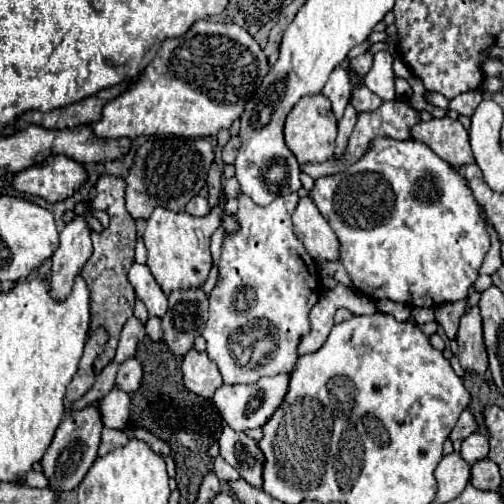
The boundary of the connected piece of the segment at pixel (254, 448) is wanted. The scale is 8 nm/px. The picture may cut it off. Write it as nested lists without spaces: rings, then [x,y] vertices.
[[[224,427],[218,439],[220,455],[226,463],[230,463],[244,481],[252,487],[262,487],[262,469],[264,469],[264,453],[258,447],[258,441],[250,439],[246,433],[238,433],[232,427]]]

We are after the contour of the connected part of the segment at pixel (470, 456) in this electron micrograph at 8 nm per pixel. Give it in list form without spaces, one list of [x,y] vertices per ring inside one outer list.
[[[472,433],[470,437],[466,437],[462,441],[462,449],[460,449],[460,455],[466,463],[476,463],[480,459],[484,459],[488,455],[488,437],[486,435],[478,435],[478,433]]]

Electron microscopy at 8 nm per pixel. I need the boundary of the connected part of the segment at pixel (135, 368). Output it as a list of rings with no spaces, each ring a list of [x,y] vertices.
[[[132,357],[128,361],[124,361],[118,369],[118,375],[116,375],[116,385],[118,389],[126,391],[126,393],[134,393],[138,387],[140,387],[140,381],[142,381],[142,367],[140,363]]]

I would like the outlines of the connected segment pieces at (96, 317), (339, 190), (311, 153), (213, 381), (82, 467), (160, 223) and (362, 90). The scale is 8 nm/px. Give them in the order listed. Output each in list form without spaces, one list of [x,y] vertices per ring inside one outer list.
[[[100,175],[100,179],[96,181],[98,195],[92,201],[92,209],[102,209],[110,217],[110,225],[104,231],[100,231],[100,233],[92,231],[94,253],[82,269],[82,279],[86,281],[88,291],[90,291],[90,329],[104,327],[110,337],[104,345],[104,351],[94,361],[94,373],[100,373],[112,361],[112,357],[116,353],[120,331],[122,331],[124,323],[132,317],[134,303],[136,303],[134,289],[128,283],[126,273],[128,273],[130,265],[134,263],[134,245],[136,245],[138,233],[136,233],[136,221],[124,207],[124,189],[126,189],[126,181],[122,177]]]
[[[380,137],[376,141],[372,141],[368,153],[354,163],[352,167],[348,167],[346,171],[340,171],[336,175],[328,175],[328,177],[320,177],[316,179],[314,189],[310,191],[310,197],[314,199],[314,203],[318,205],[320,213],[326,217],[326,221],[330,223],[330,227],[334,229],[338,241],[340,241],[340,257],[338,261],[344,265],[344,269],[350,275],[350,281],[356,289],[374,289],[376,295],[380,291],[380,299],[390,299],[390,301],[398,301],[404,303],[408,307],[436,307],[440,303],[450,303],[450,301],[458,301],[464,299],[468,295],[470,285],[474,283],[474,279],[478,277],[478,269],[490,249],[490,237],[486,233],[484,221],[480,217],[476,199],[468,187],[468,181],[464,175],[460,175],[458,171],[454,171],[454,167],[450,163],[446,163],[444,159],[440,159],[426,143],[422,141],[392,141],[388,137]]]
[[[324,95],[302,97],[294,105],[294,109],[288,113],[288,119],[284,125],[286,145],[296,155],[300,165],[328,161],[334,155],[334,147],[336,147],[336,127],[338,127],[338,121],[332,113],[332,105],[330,105],[328,97],[324,97]]]
[[[190,349],[182,359],[182,377],[188,391],[206,399],[222,385],[222,375],[216,363],[212,363],[206,353],[198,353],[196,349]]]
[[[98,401],[86,405],[84,409],[70,411],[70,413],[64,415],[60,427],[56,429],[52,445],[48,447],[48,451],[46,451],[44,459],[42,459],[44,475],[50,479],[52,489],[70,491],[70,489],[78,487],[78,483],[84,479],[84,475],[88,473],[88,469],[92,467],[92,463],[98,457],[102,429],[104,429],[104,425],[102,425],[102,417],[100,417]]]
[[[216,205],[210,215],[206,217],[192,217],[186,211],[174,213],[164,207],[156,207],[150,219],[146,221],[144,241],[148,249],[148,261],[156,283],[162,287],[166,295],[176,289],[198,289],[204,285],[210,269],[212,269],[212,255],[210,255],[210,237],[220,227],[222,205]]]
[[[360,85],[352,91],[352,107],[362,113],[362,111],[372,111],[372,109],[378,109],[382,105],[380,97],[376,97],[366,85]]]

